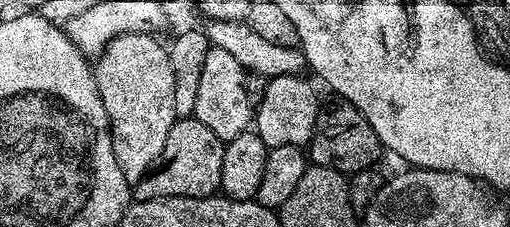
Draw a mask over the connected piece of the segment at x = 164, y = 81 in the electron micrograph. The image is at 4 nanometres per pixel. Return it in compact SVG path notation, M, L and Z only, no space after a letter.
M124 33L109 43L93 64L100 101L104 101L104 109L108 113L112 149L120 165L120 173L124 173L131 185L138 183L156 157L160 157L160 149L164 149L164 141L168 141L168 129L172 129L174 120L179 118L176 113L176 77L172 77L170 53L158 39L161 38L144 33Z

